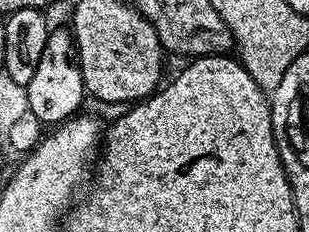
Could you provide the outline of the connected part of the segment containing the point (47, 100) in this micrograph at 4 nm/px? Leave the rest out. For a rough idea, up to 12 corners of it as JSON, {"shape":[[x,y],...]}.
{"shape":[[69,28],[44,43],[25,87],[29,116],[54,127],[83,108]]}

